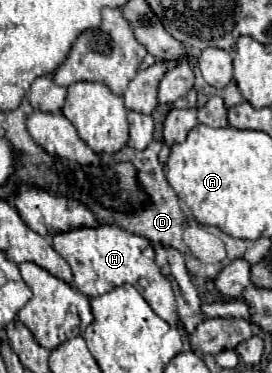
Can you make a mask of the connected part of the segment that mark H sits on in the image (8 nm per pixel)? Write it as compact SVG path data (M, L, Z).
M103 225L97 229L73 229L67 233L59 233L53 237L53 249L71 265L75 287L87 295L97 297L113 291L115 287L121 287L125 283L137 287L141 291L143 299L151 305L151 309L171 323L173 327L179 327L179 315L177 315L177 301L173 295L173 287L165 275L161 275L161 269L155 263L155 251L151 243L145 237L131 235L117 225Z

